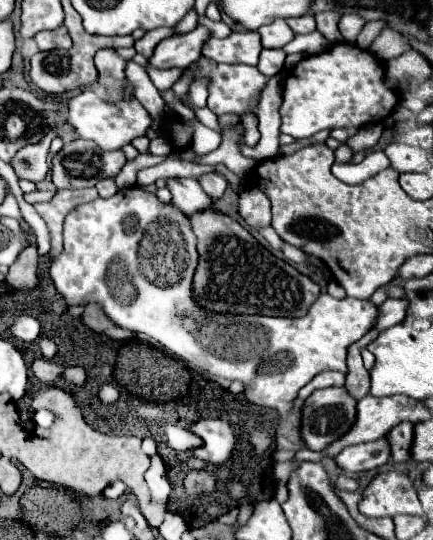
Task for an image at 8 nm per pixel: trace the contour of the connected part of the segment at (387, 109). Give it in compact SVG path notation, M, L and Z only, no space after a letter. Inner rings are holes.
M339 42L323 54L307 56L293 68L283 92L281 132L299 140L311 138L321 130L381 124L393 114L397 102L397 92L385 84L385 70L379 58L359 46Z

